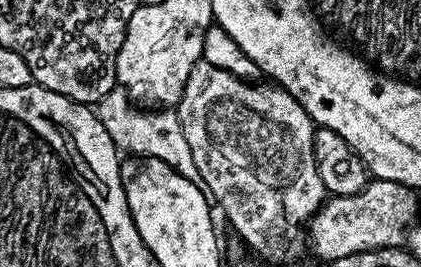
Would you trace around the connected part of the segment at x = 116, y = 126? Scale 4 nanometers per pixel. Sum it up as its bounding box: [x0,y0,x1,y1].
[97,86,199,180]

